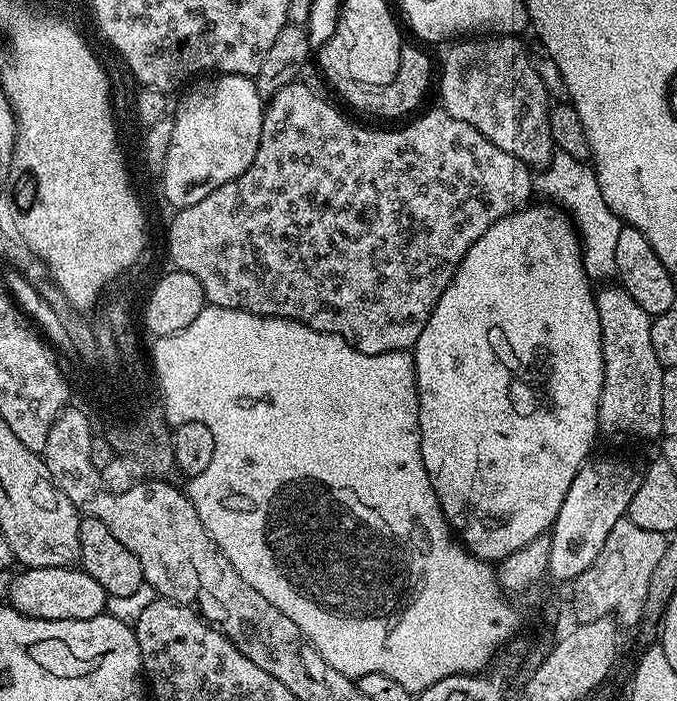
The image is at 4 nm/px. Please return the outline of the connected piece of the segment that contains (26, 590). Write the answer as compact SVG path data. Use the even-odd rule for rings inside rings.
M79 567L24 568L12 576L7 603L15 612L39 620L85 620L105 615L104 603L110 600L107 592Z

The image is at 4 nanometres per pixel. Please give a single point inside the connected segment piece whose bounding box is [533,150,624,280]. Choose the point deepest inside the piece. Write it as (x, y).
(574, 182)

